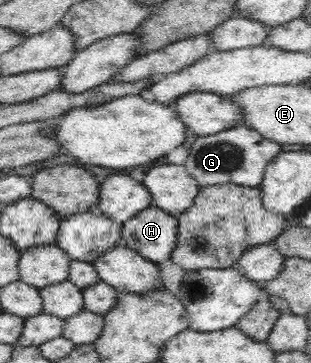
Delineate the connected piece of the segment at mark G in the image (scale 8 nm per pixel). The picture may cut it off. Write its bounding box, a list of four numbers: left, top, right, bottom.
[185,124,282,187]

